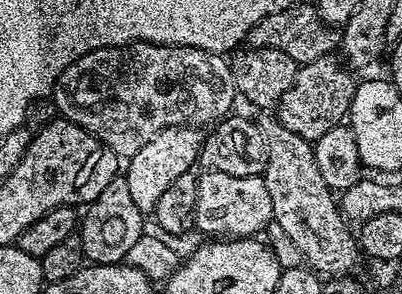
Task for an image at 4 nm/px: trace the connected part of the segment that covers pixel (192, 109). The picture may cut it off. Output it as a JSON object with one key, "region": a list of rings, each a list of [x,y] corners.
{"region":[[[132,41],[128,45],[109,45],[103,49],[94,49],[80,59],[73,61],[73,63],[58,76],[58,81],[54,84],[52,102],[54,101],[55,107],[62,112],[59,114],[61,114],[65,120],[76,123],[81,129],[93,135],[95,139],[104,142],[119,158],[129,159],[136,155],[136,151],[140,151],[140,147],[144,147],[144,143],[148,143],[148,139],[152,139],[160,131],[164,131],[168,127],[189,124],[195,127],[210,127],[215,123],[221,122],[223,118],[233,110],[230,108],[234,105],[234,97],[236,101],[234,76],[230,70],[230,62],[223,54],[209,53],[203,49],[188,47],[187,45],[154,45],[150,41]]]}

